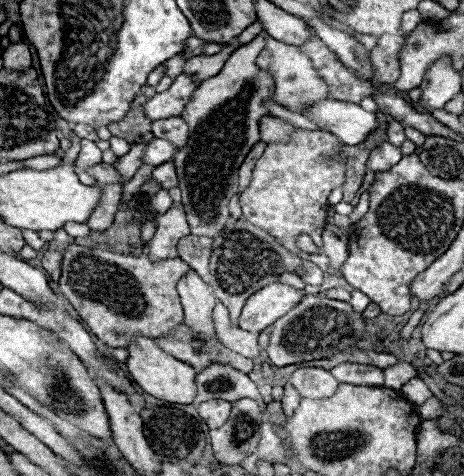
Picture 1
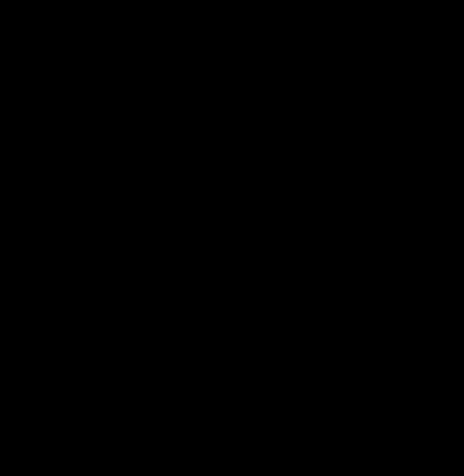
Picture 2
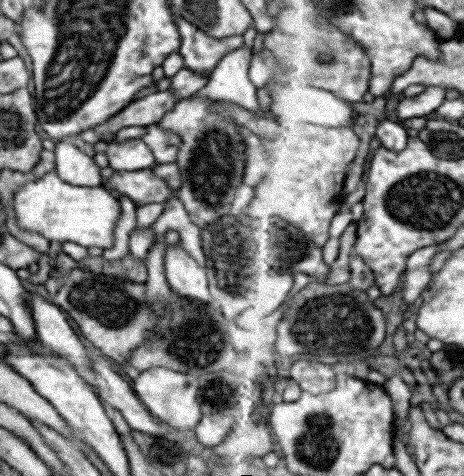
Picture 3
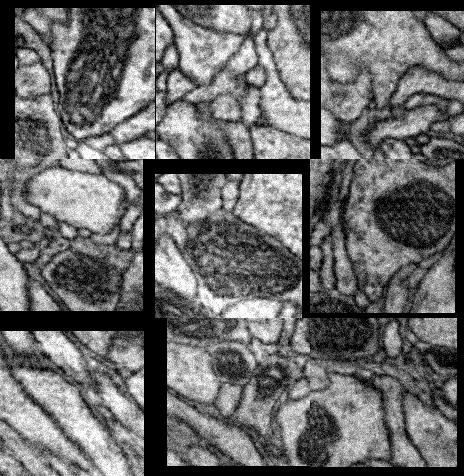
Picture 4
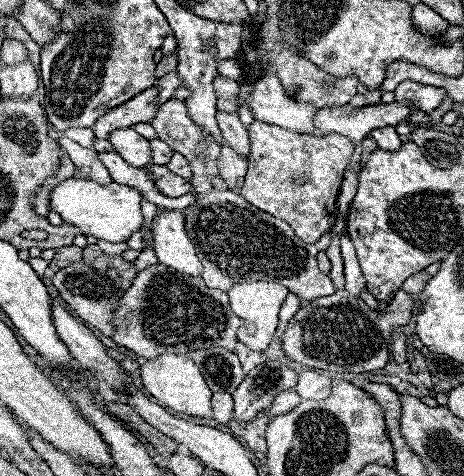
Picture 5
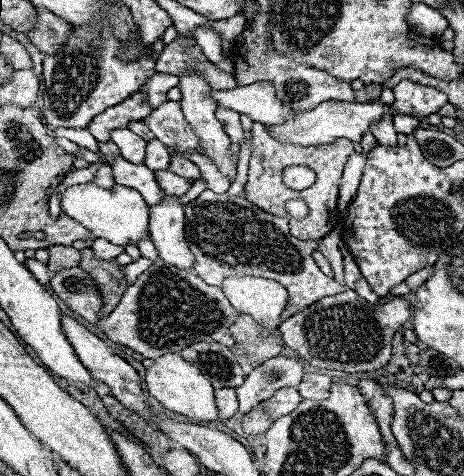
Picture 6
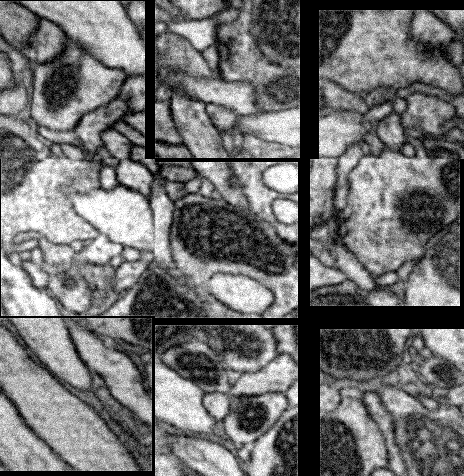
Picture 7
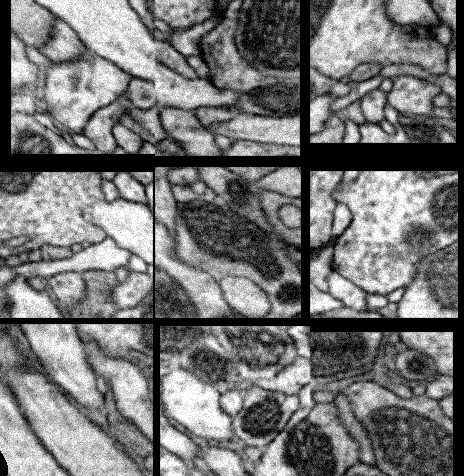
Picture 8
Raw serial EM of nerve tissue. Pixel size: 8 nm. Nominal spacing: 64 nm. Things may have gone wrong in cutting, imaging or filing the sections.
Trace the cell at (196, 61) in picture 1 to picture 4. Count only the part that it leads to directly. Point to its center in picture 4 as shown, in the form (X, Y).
(178, 86)

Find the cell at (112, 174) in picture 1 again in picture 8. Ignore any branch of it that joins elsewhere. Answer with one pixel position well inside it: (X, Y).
(182, 194)

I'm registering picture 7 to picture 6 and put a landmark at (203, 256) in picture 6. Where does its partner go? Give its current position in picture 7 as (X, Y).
(191, 259)

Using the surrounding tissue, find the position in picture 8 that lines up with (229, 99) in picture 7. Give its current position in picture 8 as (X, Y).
(222, 105)

